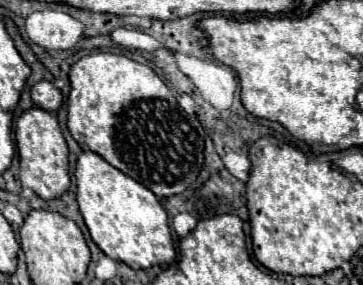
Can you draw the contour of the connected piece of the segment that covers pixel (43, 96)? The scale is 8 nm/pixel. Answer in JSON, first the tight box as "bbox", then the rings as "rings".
{"bbox":[31,80,63,112],"rings":[[[41,80],[31,88],[31,98],[33,98],[35,106],[39,106],[47,112],[57,112],[61,102],[63,102],[61,92],[47,80]]]}

